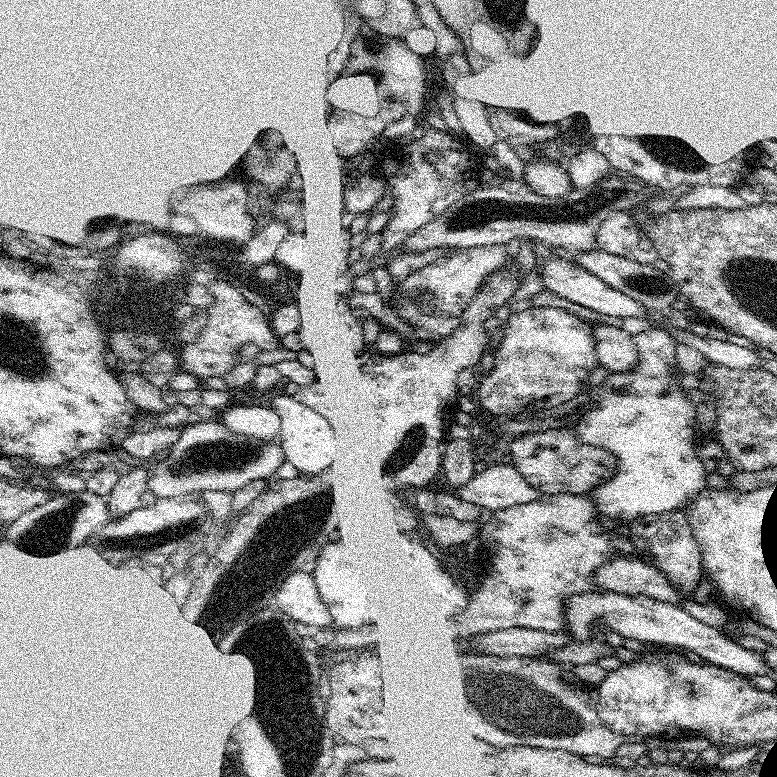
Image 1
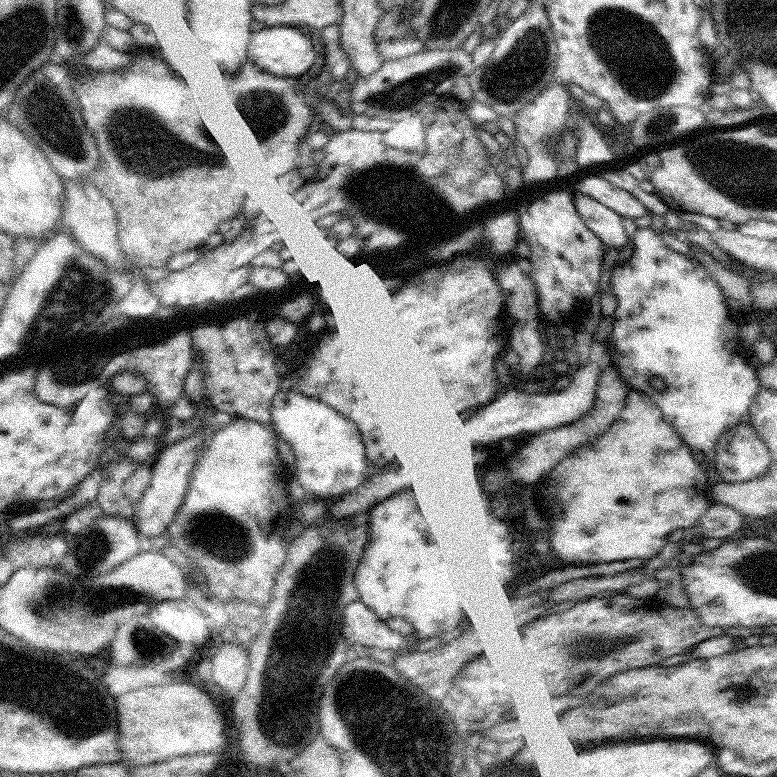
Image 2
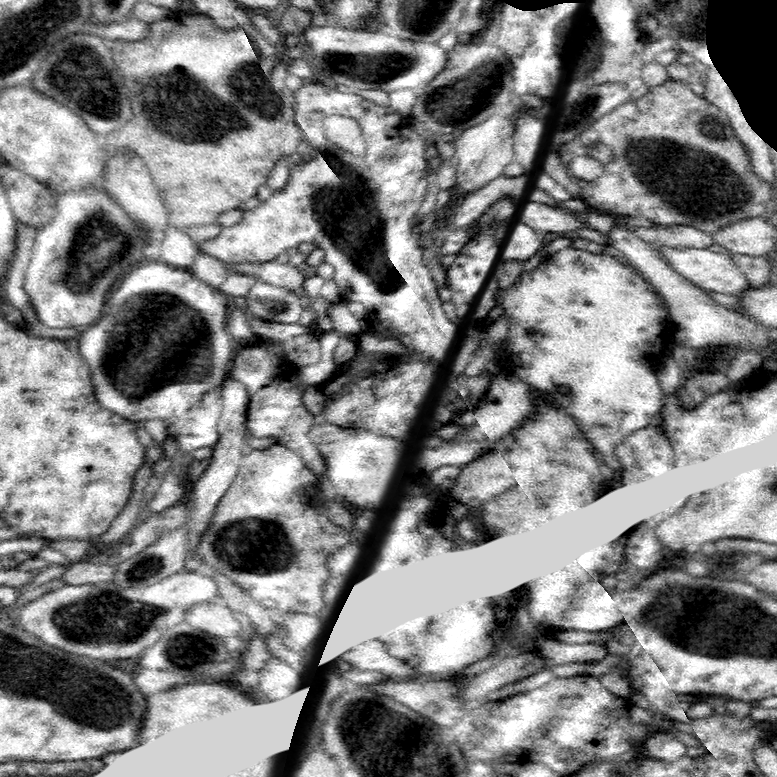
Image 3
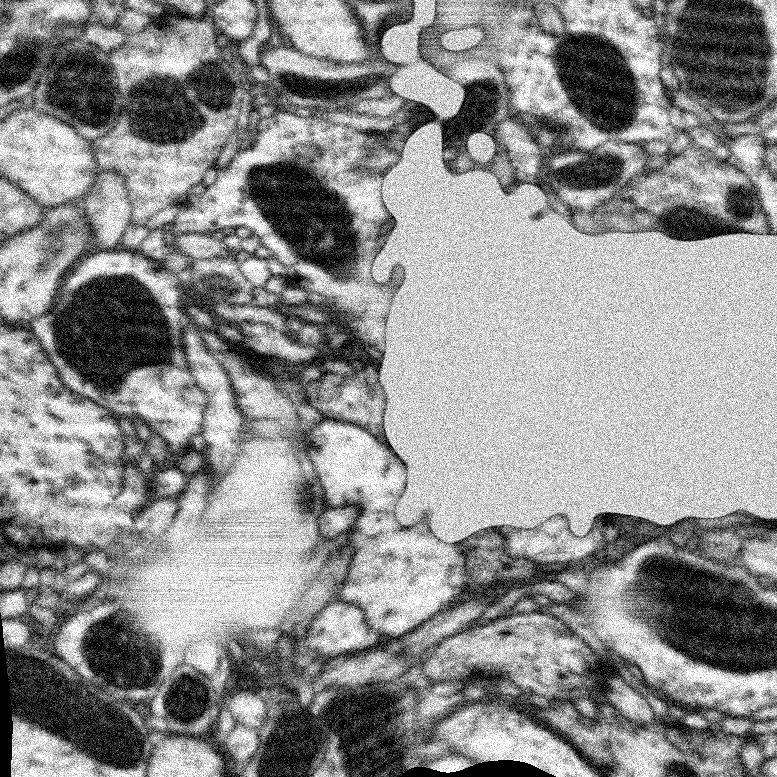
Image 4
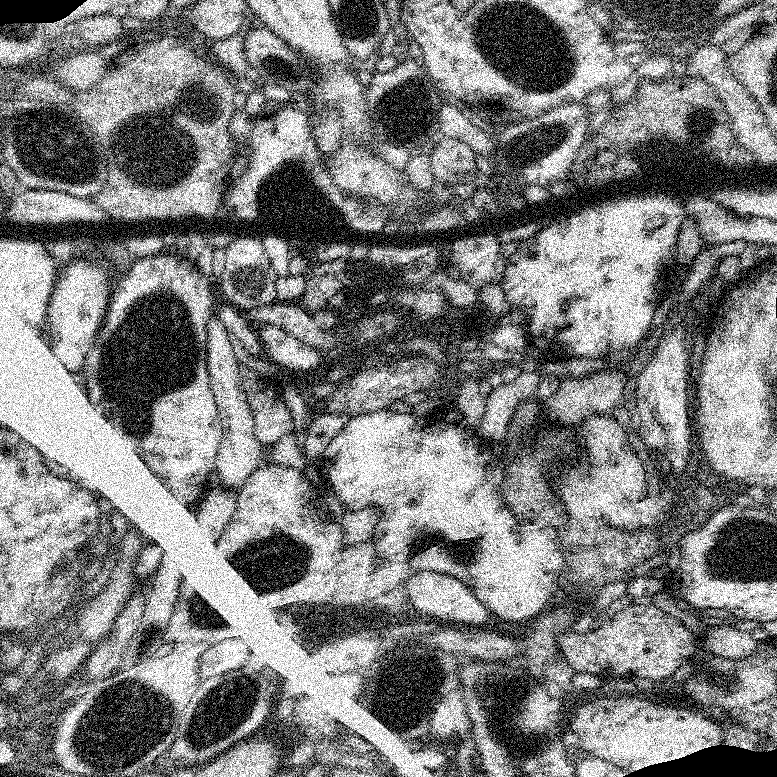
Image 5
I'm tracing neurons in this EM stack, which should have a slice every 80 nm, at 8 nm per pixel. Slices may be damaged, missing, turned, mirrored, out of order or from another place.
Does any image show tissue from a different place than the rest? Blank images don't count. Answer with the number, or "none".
none

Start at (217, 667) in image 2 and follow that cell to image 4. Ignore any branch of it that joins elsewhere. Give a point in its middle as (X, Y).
(241, 745)

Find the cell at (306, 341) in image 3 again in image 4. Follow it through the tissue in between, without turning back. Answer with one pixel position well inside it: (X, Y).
(263, 339)

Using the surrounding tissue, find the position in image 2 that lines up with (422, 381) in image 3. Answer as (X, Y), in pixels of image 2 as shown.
(461, 301)

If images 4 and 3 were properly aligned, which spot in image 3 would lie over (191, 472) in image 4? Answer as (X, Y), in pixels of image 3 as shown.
(191, 482)

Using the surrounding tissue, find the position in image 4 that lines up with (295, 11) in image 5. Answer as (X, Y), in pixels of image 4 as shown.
(316, 28)

